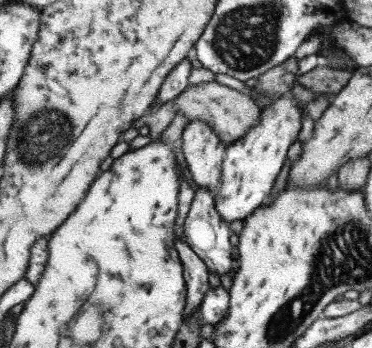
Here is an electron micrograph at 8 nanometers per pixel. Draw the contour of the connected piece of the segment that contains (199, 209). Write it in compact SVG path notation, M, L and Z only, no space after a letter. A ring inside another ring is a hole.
M197 187L194 189L189 210L184 215L182 235L186 245L204 262L207 271L216 275L224 275L231 272L230 262L234 258L232 243L230 242L231 232L226 223L215 210L213 194L206 188Z

